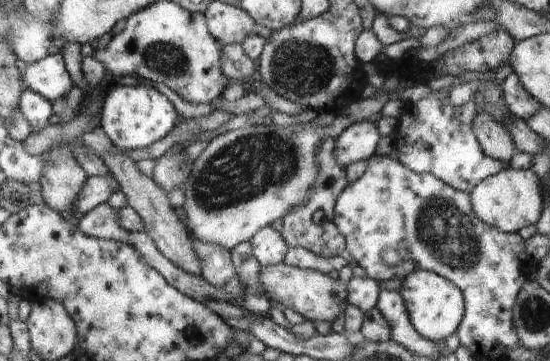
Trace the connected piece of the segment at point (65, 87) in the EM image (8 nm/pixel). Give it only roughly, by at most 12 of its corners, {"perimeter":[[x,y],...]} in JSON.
{"perimeter":[[62,54],[27,65],[23,85],[51,102],[74,87]]}

